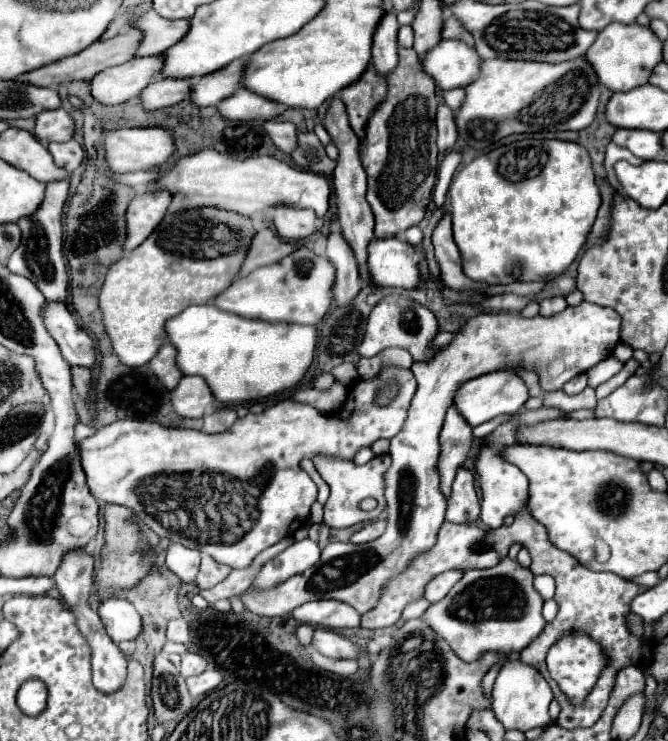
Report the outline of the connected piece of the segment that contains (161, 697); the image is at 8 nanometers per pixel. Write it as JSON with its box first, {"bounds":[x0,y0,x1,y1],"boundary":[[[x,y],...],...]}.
{"bounds":[152,654,192,722],"boundary":[[[162,654],[154,656],[152,704],[156,722],[180,722],[192,710],[192,696],[178,668]]]}

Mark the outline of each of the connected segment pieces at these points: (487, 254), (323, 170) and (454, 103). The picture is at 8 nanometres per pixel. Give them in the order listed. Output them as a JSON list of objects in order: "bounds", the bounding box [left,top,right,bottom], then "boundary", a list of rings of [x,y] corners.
[{"bounds":[448,140,602,284],"boundary":[[[520,140],[500,146],[464,166],[448,192],[454,242],[462,256],[464,274],[486,284],[552,280],[562,274],[584,246],[602,202],[586,148],[564,140]]]},{"bounds":[292,132,336,174],"boundary":[[[304,132],[298,136],[298,146],[292,154],[292,160],[304,170],[316,174],[332,174],[336,168],[336,162],[326,156],[324,146],[320,144],[314,132]]]},{"bounds":[440,88,464,112],"boundary":[[[456,88],[456,90],[442,92],[442,94],[440,94],[440,98],[442,98],[442,102],[444,102],[448,108],[452,108],[452,110],[456,112],[456,110],[460,108],[462,100],[464,100],[464,88]]]}]

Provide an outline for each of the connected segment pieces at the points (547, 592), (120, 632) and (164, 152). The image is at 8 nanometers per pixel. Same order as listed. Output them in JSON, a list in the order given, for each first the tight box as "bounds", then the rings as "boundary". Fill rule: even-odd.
[{"bounds":[534,576,554,600],"boundary":[[[536,576],[534,578],[534,588],[540,592],[544,600],[550,600],[554,596],[554,580],[550,576]]]},{"bounds":[98,598,142,642],"boundary":[[[124,598],[102,600],[100,606],[98,606],[98,616],[100,616],[100,620],[102,620],[108,636],[114,642],[134,640],[140,634],[140,630],[142,630],[140,614]]]},{"bounds":[104,128,174,172],"boundary":[[[118,128],[104,134],[104,158],[112,172],[136,172],[160,166],[174,152],[174,140],[164,128]]]}]

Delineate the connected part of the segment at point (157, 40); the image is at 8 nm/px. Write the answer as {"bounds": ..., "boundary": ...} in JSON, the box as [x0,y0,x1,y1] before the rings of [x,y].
{"bounds":[132,10,188,56],"boundary":[[[154,10],[136,18],[132,28],[142,32],[142,40],[134,52],[134,56],[156,56],[176,44],[188,32],[188,20],[166,20],[158,16]]]}

